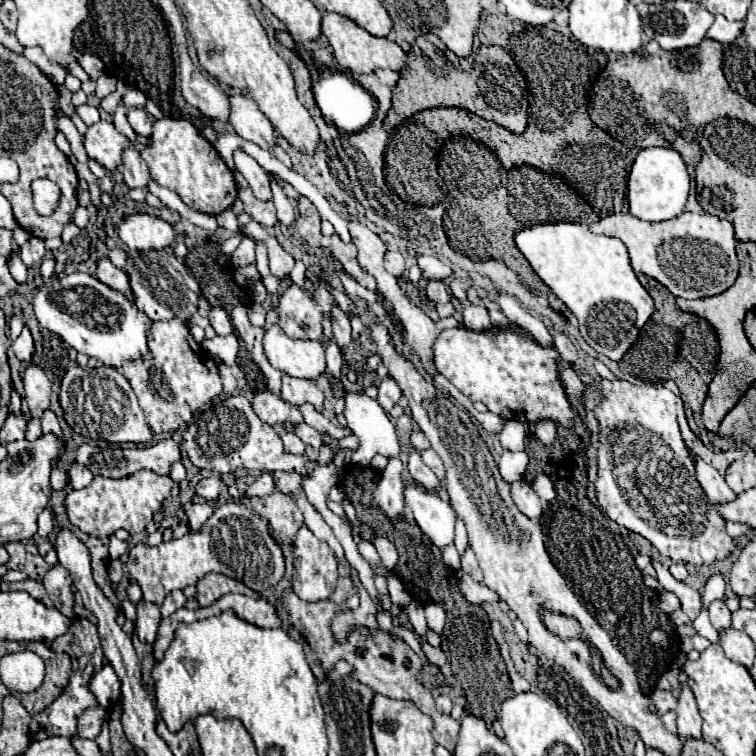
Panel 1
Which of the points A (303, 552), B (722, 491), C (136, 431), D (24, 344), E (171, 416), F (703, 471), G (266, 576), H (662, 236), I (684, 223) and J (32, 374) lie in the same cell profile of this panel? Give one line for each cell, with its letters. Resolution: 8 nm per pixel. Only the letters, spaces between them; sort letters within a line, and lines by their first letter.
A
B F
C
D
E
G
H I
J

